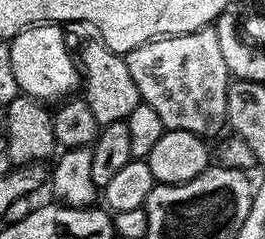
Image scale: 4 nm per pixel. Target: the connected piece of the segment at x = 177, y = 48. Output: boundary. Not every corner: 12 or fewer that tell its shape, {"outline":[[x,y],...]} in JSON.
{"outline":[[217,28],[125,54],[166,129],[217,138],[232,78]]}

